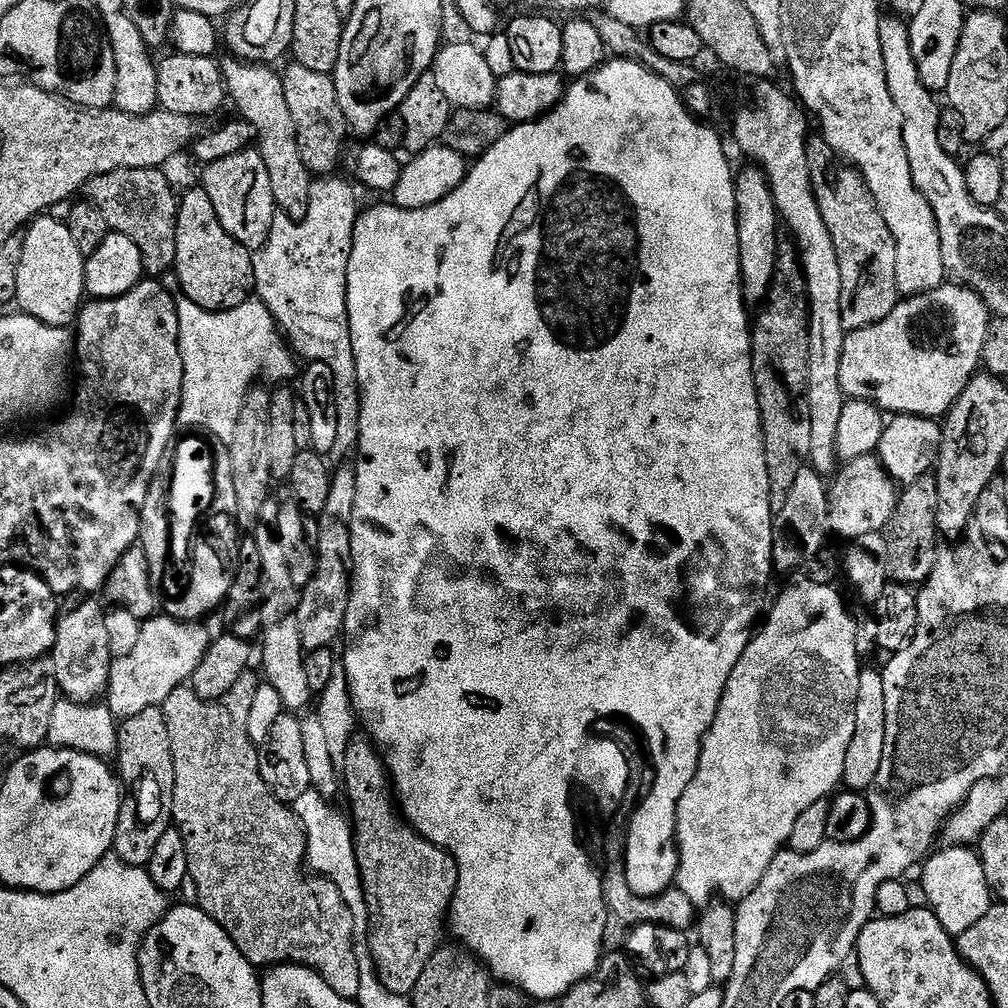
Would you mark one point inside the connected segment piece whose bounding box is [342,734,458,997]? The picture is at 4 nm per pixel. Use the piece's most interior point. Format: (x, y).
(409, 883)

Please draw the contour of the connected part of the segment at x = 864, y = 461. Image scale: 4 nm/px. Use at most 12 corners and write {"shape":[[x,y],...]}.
{"shape":[[879,455],[847,461],[828,490],[829,533],[884,532],[898,485]]}

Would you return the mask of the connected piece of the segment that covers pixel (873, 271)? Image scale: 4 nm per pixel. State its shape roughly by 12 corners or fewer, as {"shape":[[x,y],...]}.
{"shape":[[809,143],[818,208],[838,250],[842,326],[902,299],[898,250],[863,174]]}

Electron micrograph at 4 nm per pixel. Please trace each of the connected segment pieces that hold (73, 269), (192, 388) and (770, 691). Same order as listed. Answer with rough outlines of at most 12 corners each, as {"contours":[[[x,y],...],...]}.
{"contours":[[[63,219],[23,233],[19,311],[68,328],[86,300]],[[175,274],[179,427],[228,444],[261,372],[297,357],[259,299],[208,312]],[[831,584],[746,646],[676,811],[676,884],[747,898],[841,787],[862,669]]]}

